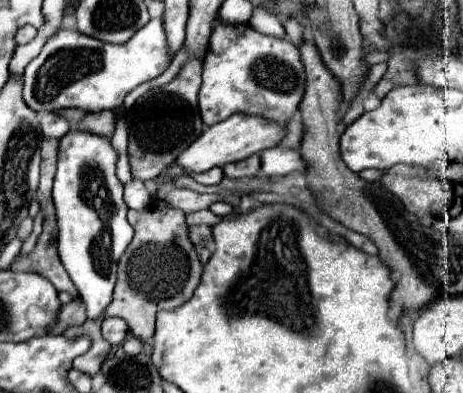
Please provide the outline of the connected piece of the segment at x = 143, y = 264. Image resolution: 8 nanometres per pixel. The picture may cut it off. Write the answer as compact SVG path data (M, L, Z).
M175 207L163 211L131 209L127 219L135 229L135 237L119 261L113 301L105 309L105 315L117 315L125 319L129 331L135 337L149 341L155 331L155 313L171 311L183 305L183 301L189 301L195 287L199 285L203 265L199 263L195 247L187 239L187 223L183 211Z

